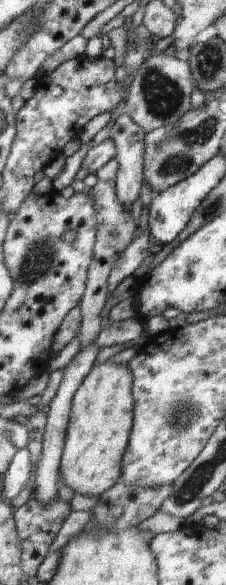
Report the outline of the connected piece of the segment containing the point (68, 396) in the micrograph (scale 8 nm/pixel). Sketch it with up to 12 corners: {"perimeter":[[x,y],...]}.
{"perimeter":[[91,343],[63,369],[51,401],[33,499],[55,503],[73,401],[95,369]]}

